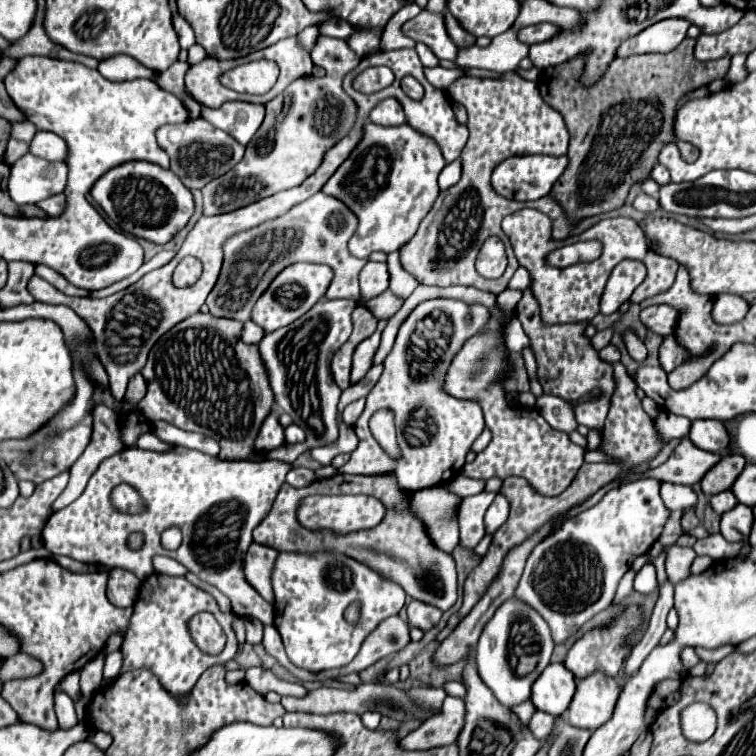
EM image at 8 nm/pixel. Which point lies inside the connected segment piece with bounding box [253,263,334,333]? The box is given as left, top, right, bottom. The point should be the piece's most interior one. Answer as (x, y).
(297, 288)

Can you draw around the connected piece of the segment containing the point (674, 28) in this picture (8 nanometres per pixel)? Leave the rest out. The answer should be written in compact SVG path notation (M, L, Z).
M685 19L657 21L647 29L643 29L641 33L637 33L635 37L625 39L617 49L617 55L629 57L639 53L669 53L683 41L689 25L691 23Z

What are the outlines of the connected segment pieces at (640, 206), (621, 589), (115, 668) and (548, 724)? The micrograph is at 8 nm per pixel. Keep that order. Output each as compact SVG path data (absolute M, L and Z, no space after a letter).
M639 193L637 199L633 201L633 207L635 207L637 211L643 211L643 213L655 213L661 205L659 205L659 201L657 201L655 197L649 197L649 195L645 195L645 193Z
M629 569L626 575L623 576L623 578L621 579L619 583L619 586L613 601L614 604L618 604L619 601L622 600L621 597L626 597L628 595L631 588L633 588L635 575L636 575L636 572L633 571L632 569Z
M121 651L109 653L109 655L105 657L103 677L105 677L105 679L115 679L115 677L119 675L119 669L121 669Z
M535 711L531 723L529 723L529 729L533 731L533 735L539 739L539 741L545 741L551 731L555 727L555 717L549 715L549 713L543 713L543 711Z

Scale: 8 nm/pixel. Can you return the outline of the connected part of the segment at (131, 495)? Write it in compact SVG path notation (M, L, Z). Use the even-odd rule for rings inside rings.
M121 483L111 491L111 503L121 513L141 513L143 511L141 501L143 497L139 497L139 493L127 483L125 485Z

